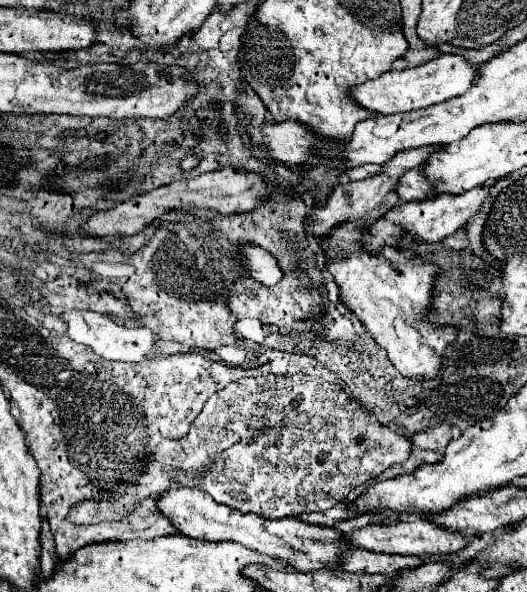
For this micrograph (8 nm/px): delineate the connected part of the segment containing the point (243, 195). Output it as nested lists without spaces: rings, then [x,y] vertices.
[[[222,169],[204,173],[194,179],[182,179],[174,181],[170,185],[162,185],[150,193],[142,193],[138,197],[132,197],[112,209],[98,211],[90,217],[90,221],[84,225],[86,235],[134,235],[140,233],[148,223],[158,219],[168,209],[186,209],[186,203],[192,203],[188,209],[216,209],[220,215],[230,213],[244,213],[258,205],[258,201],[268,193],[262,183],[262,175],[258,173],[246,173],[246,171],[234,171],[234,169]]]

